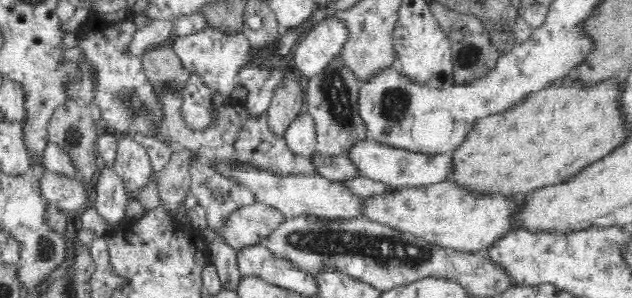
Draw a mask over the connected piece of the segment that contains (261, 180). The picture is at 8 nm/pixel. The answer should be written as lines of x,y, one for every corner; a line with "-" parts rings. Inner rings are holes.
218,167
218,170
248,185
260,202
278,208
287,218
312,216
326,220
367,219
367,204
360,196
357,196
348,185
329,180
322,175
318,177
297,175
278,179
266,173
260,173
256,169
232,171
228,167
222,169

